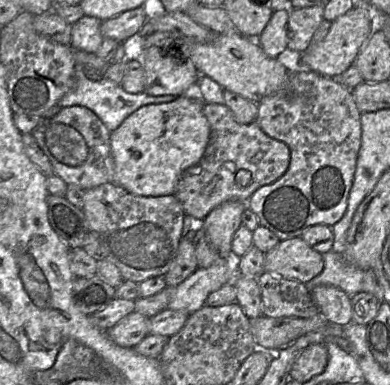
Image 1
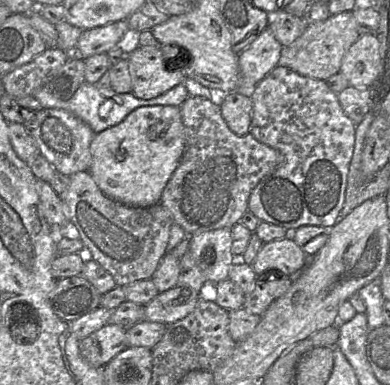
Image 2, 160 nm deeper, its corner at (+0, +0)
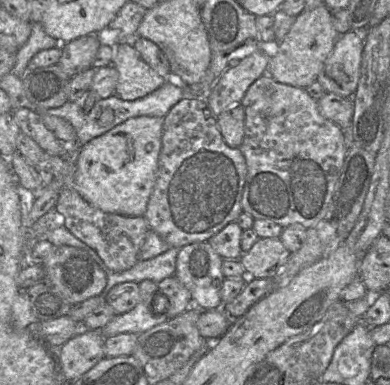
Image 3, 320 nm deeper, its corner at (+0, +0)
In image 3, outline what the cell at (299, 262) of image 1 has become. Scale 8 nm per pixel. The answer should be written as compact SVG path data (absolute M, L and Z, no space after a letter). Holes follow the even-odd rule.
M259 238L252 248L239 258L248 278L274 278L290 256L280 238Z

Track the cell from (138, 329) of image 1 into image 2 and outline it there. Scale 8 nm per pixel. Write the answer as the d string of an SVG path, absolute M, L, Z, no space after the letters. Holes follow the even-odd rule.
M106 324L79 340L80 354L91 366L104 367L127 347L125 328Z

